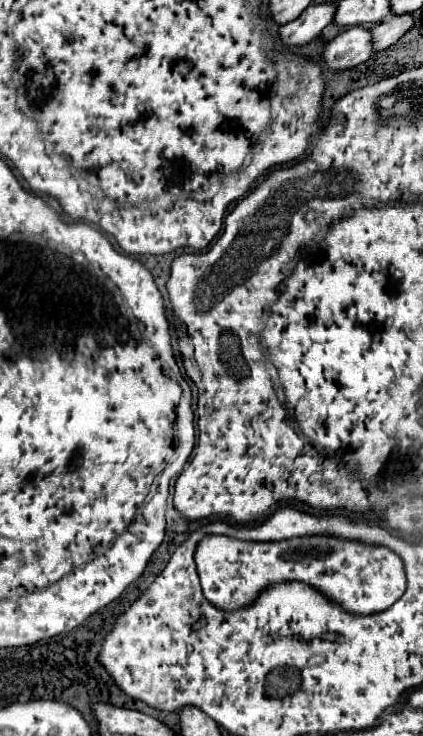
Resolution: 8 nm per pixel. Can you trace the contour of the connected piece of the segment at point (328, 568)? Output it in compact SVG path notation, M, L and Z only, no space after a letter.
M210 534L198 542L194 552L194 562L196 562L196 570L200 576L206 600L210 600L214 606L222 610L238 610L240 606L248 606L260 594L260 590L264 590L274 582L284 582L284 580L306 582L318 588L330 600L336 600L344 610L352 614L382 612L390 608L406 590L404 562L396 552L392 552L386 546L374 546L360 540L338 538L334 534L298 536L282 542L248 542L248 540L230 538L224 534Z

